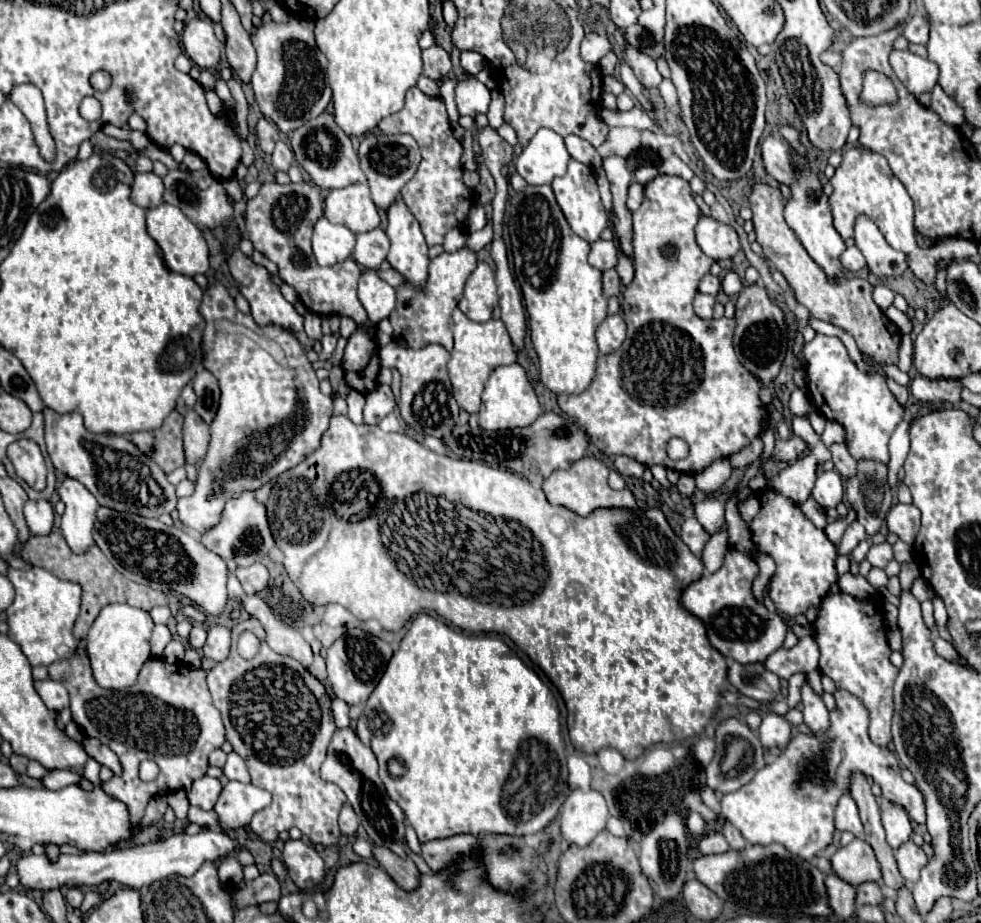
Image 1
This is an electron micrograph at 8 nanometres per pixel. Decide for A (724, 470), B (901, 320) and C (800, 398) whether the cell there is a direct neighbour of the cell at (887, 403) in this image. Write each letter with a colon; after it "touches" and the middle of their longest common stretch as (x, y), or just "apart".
A: apart
B: apart
C: touches (810, 398)

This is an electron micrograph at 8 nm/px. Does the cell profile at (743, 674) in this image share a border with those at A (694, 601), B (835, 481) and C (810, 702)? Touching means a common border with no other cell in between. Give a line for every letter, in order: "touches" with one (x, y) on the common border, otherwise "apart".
A: touches (746, 663)
B: apart
C: apart

